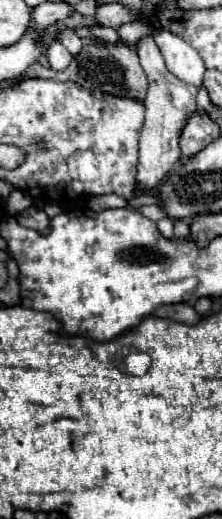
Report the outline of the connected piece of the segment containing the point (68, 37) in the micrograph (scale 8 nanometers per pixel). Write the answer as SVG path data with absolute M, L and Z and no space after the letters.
M64 30L64 32L60 34L60 42L66 46L66 50L68 50L72 56L80 54L80 50L82 50L82 46L84 46L82 38L80 38L76 32L72 32L72 30Z

